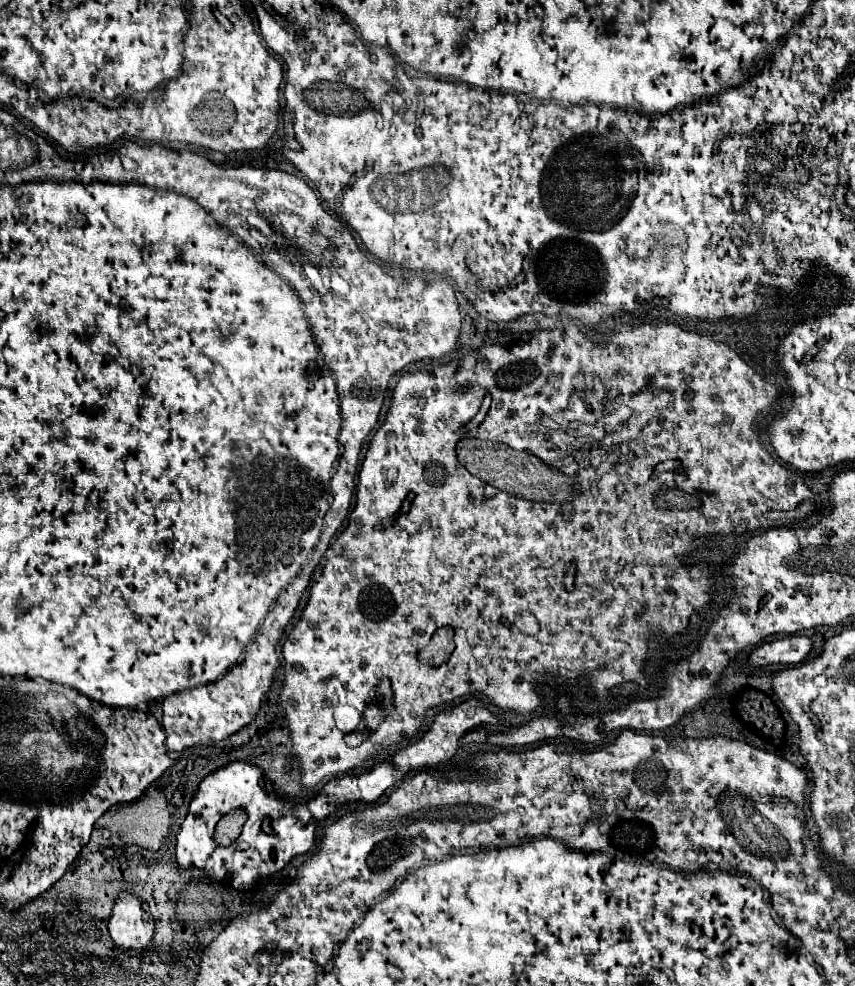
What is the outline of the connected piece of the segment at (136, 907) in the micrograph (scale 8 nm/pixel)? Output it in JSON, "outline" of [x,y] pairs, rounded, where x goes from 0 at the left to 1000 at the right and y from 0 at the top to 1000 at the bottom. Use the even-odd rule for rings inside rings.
{"outline":[[[142,904],[127,930],[127,948],[135,958],[167,962],[179,952],[179,930],[174,918],[156,904]]]}

